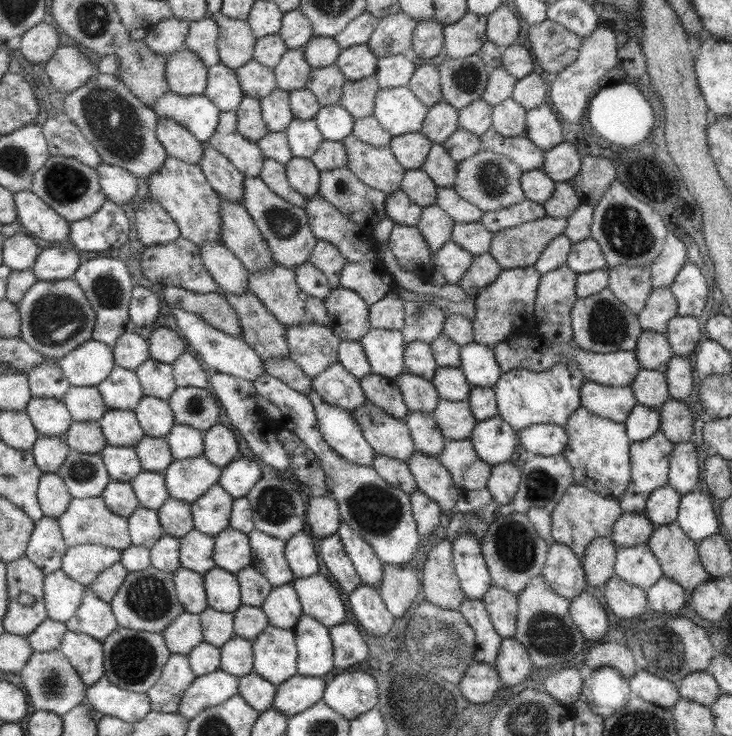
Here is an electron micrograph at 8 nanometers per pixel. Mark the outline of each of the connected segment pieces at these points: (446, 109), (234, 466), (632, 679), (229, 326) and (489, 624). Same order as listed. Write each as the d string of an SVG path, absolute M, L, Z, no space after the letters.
M443 100L430 107L423 128L420 130L434 143L444 143L459 129L460 109Z
M242 456L222 468L219 484L236 499L246 497L251 489L264 477L261 465Z
M637 669L626 681L632 696L639 697L655 706L667 708L673 706L679 699L677 684L657 678L645 670Z
M167 286L162 290L171 310L181 308L201 316L211 326L227 334L241 337L242 324L229 300L218 291L208 294L195 293L182 287Z
M467 598L461 605L460 611L476 632L478 641L476 660L495 666L504 638L495 628L486 602L483 599Z

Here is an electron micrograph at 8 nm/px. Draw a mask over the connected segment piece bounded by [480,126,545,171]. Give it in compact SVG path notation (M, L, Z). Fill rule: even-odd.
M491 127L482 138L482 150L493 151L497 154L507 155L521 171L540 168L545 160L545 151L535 146L530 139L522 136L503 136L495 127Z

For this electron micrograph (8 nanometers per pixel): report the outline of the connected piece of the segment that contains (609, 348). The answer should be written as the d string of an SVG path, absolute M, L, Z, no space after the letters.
M607 287L595 295L577 298L570 311L572 342L579 346L579 349L591 353L634 351L637 338L642 333L638 324L638 317L631 313L625 305L619 303L619 299L615 298Z

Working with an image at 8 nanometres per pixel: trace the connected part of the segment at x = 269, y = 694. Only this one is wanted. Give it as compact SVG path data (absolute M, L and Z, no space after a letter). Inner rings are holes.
M256 672L240 677L240 694L261 713L274 706L277 692L277 685Z

